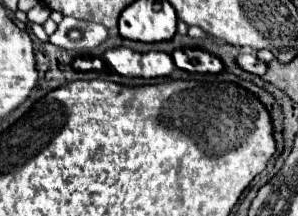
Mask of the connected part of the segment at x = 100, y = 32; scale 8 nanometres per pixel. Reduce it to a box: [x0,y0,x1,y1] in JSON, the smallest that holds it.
[49,17,107,49]

